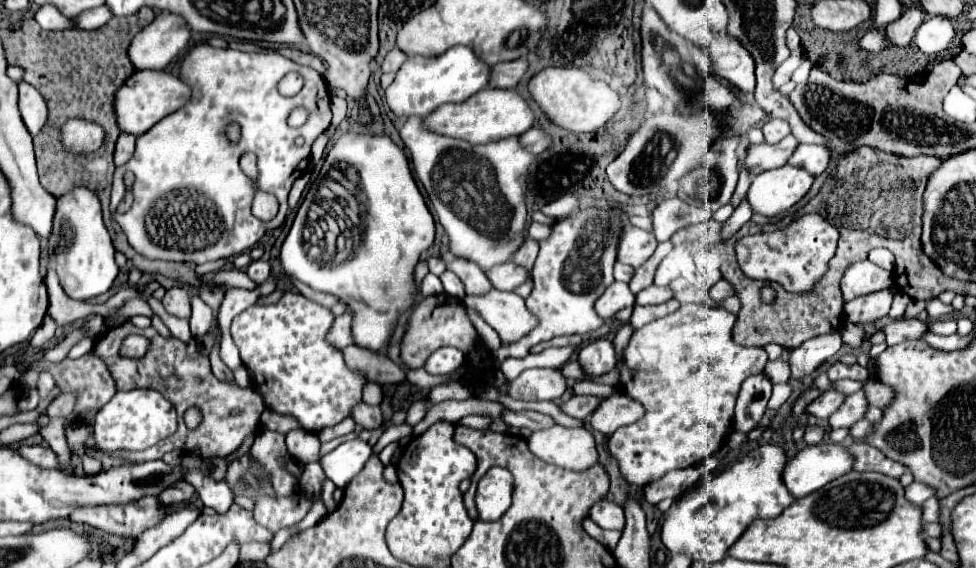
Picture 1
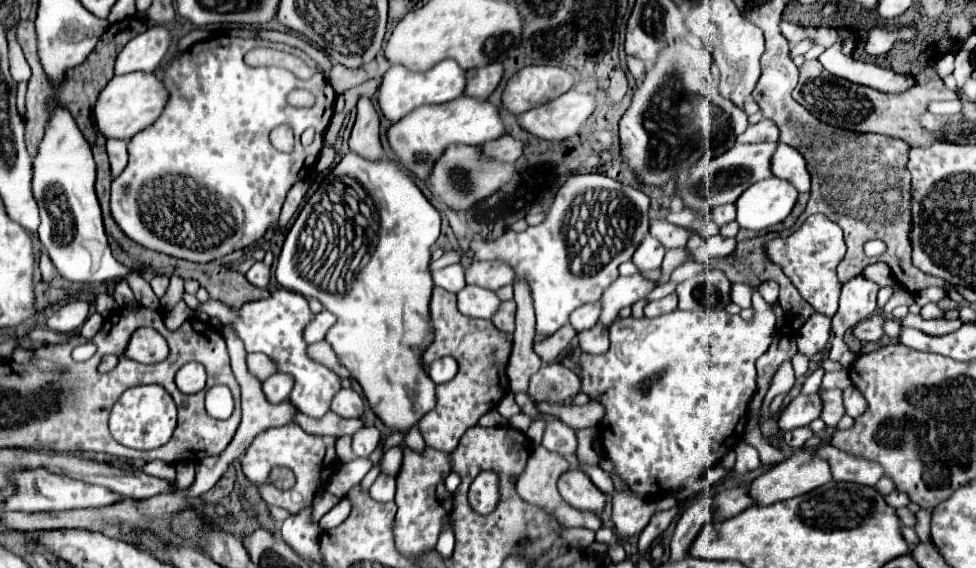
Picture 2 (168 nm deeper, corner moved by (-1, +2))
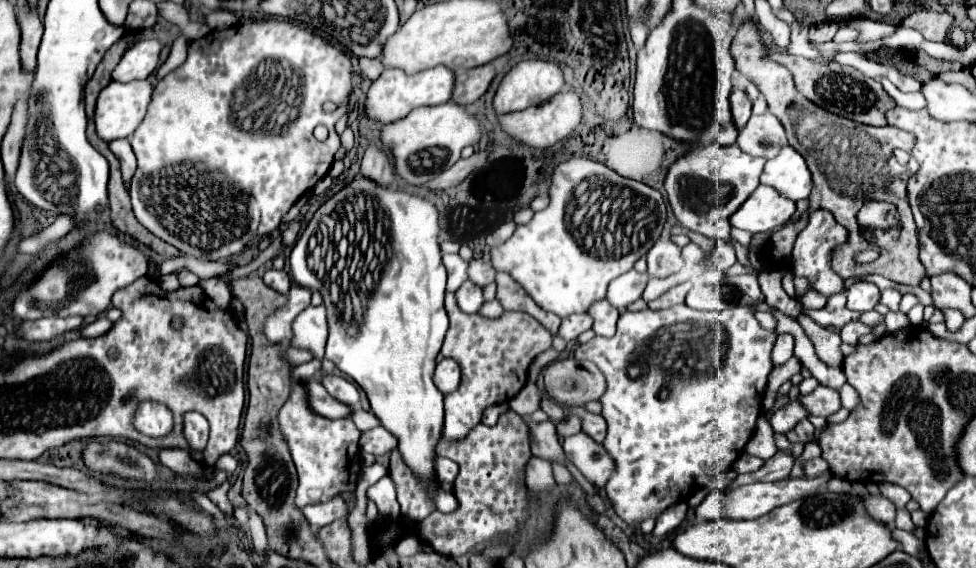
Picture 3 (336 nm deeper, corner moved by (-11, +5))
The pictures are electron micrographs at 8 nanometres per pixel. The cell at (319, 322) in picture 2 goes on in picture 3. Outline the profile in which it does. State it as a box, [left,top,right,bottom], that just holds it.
[292,307,336,374]

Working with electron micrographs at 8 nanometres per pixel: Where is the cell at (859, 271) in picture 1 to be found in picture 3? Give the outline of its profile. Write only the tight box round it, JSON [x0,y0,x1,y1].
[847,281,880,312]

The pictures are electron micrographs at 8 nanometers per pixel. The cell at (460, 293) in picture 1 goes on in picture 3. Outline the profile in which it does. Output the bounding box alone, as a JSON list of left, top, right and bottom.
[442,253,468,291]

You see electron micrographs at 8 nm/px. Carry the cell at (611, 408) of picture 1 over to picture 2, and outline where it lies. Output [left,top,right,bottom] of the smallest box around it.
[552,404,604,430]

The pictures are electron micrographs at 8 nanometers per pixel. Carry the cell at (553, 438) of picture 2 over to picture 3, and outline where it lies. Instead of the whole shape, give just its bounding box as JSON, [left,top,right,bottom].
[564,433,614,487]

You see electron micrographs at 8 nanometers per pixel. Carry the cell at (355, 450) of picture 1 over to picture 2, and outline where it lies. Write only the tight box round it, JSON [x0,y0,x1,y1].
[352,426,380,458]

